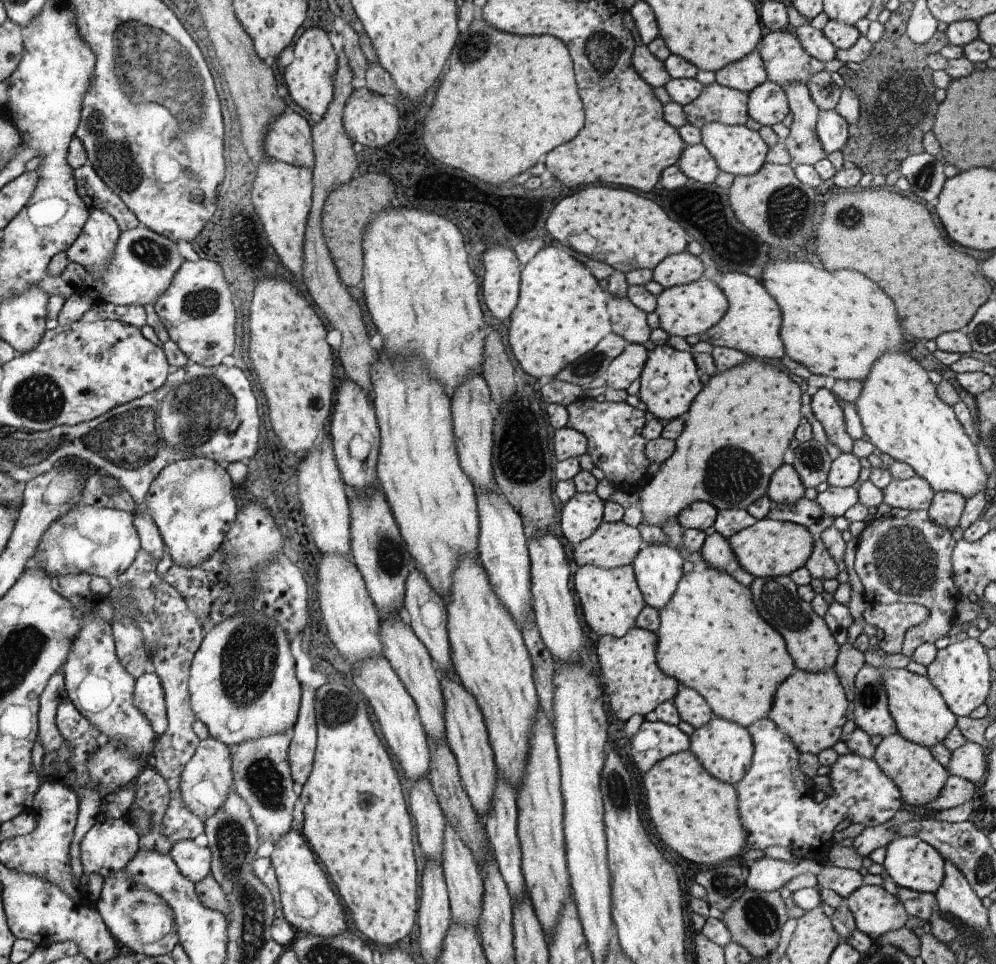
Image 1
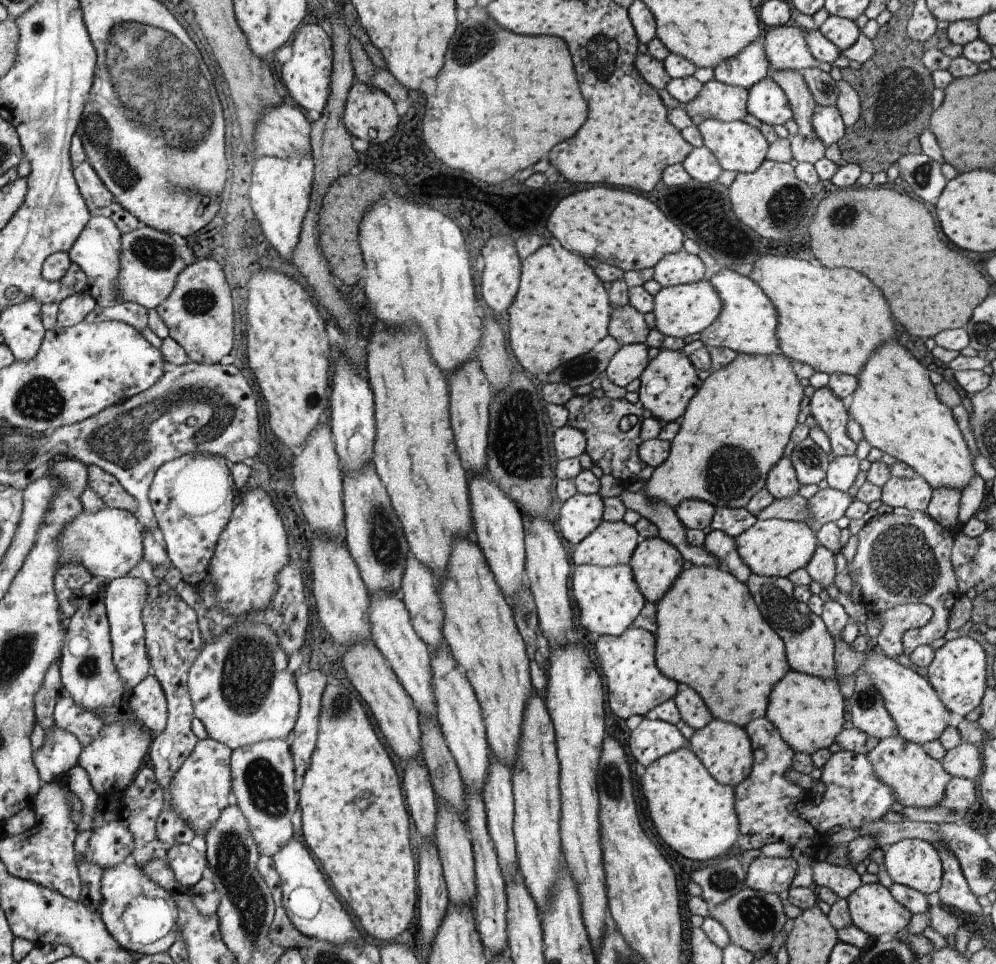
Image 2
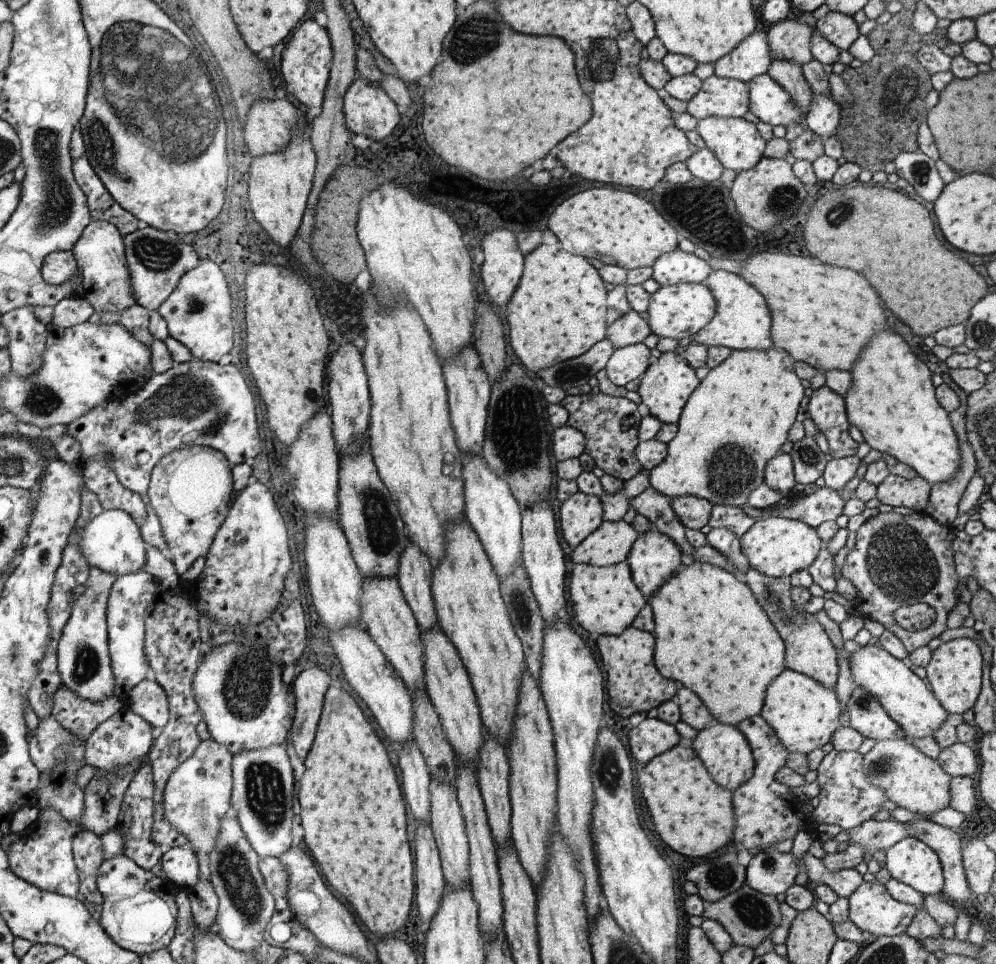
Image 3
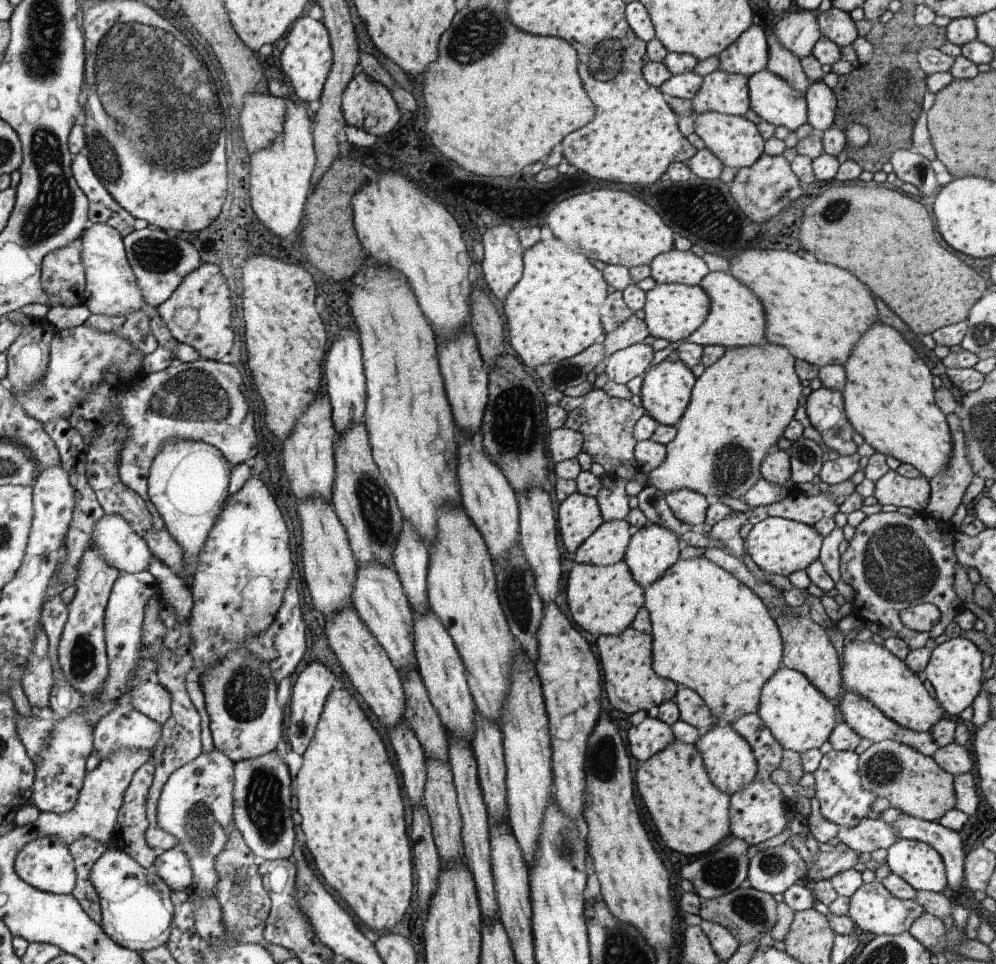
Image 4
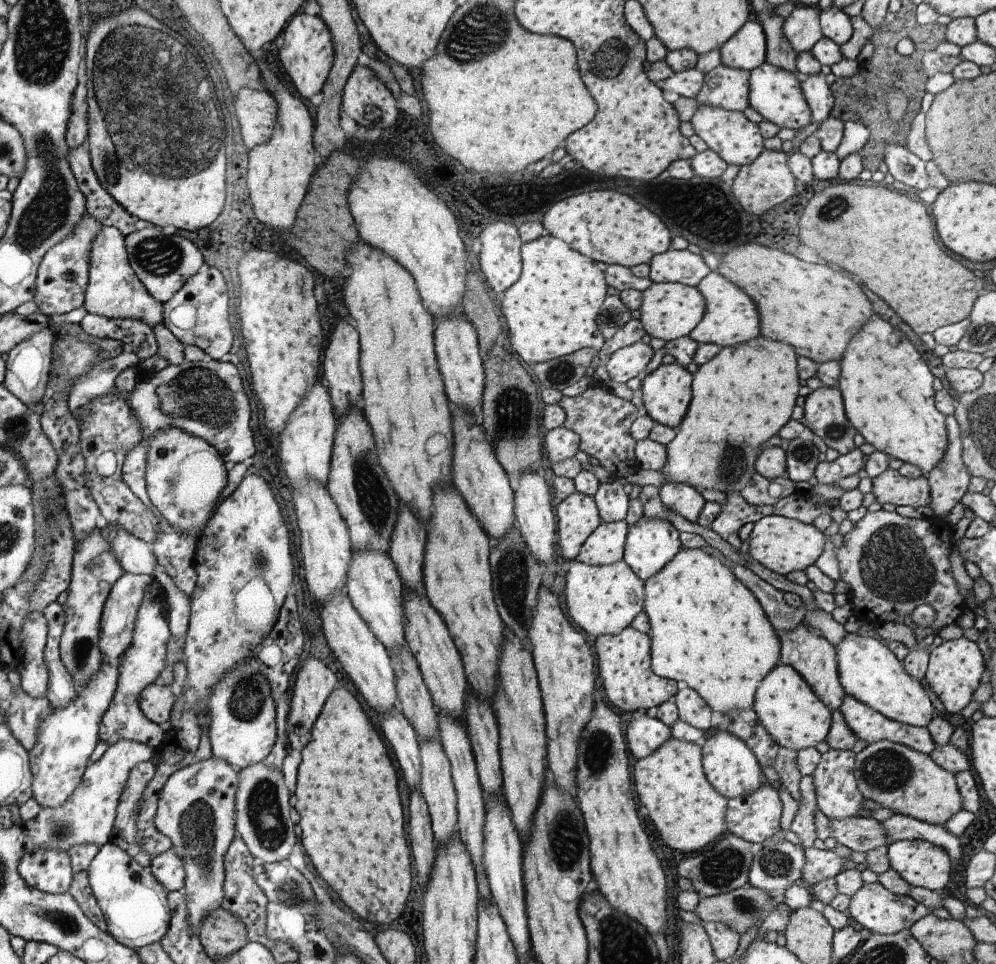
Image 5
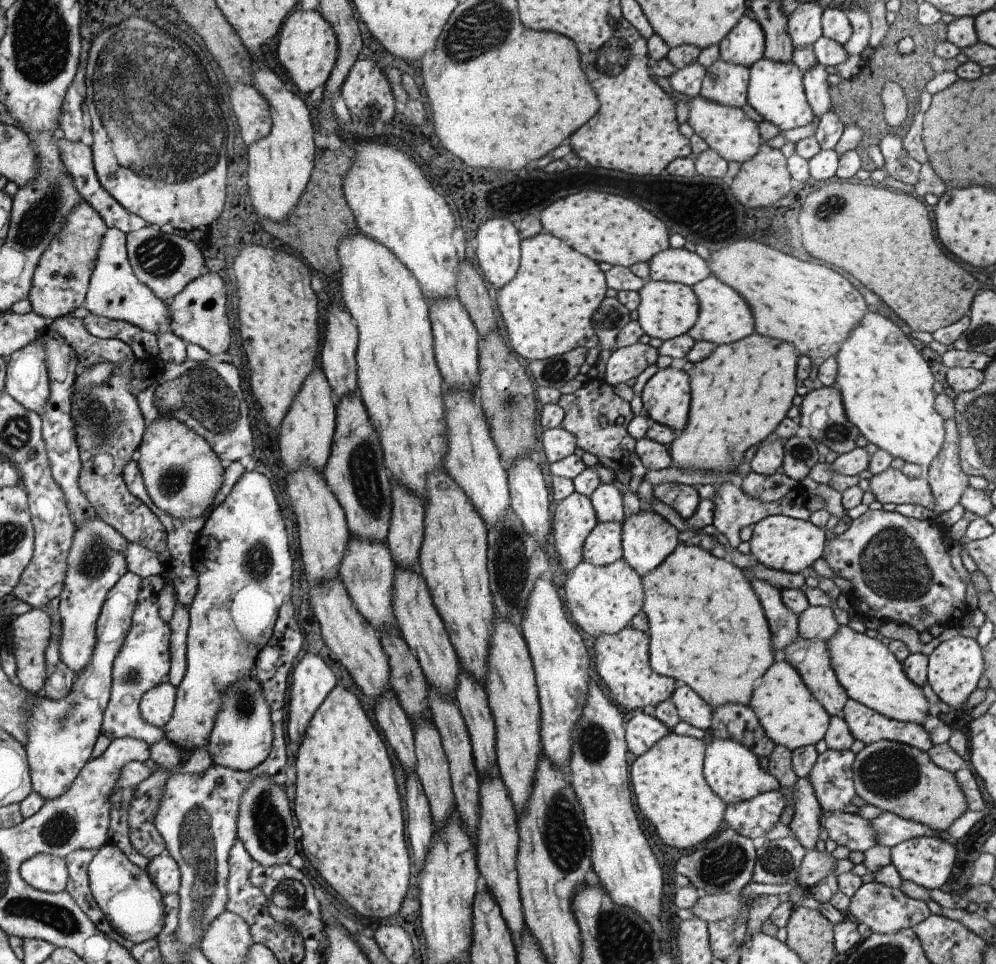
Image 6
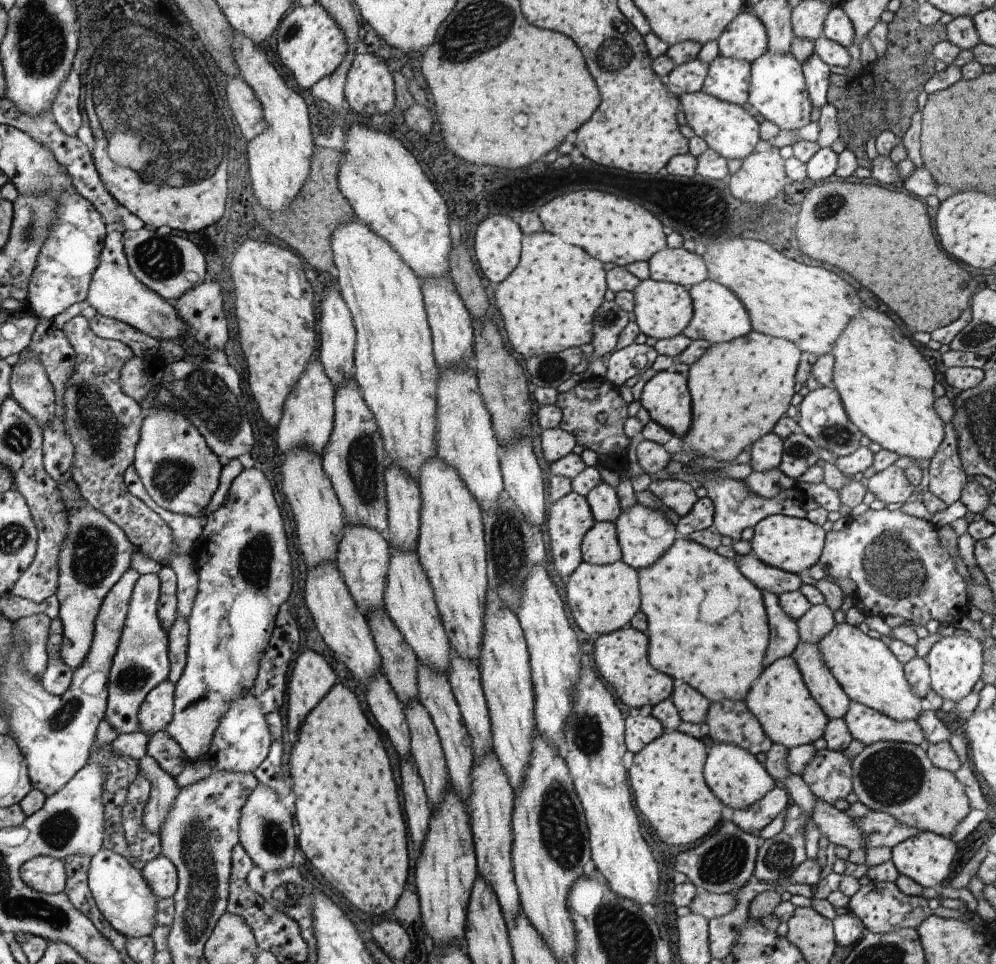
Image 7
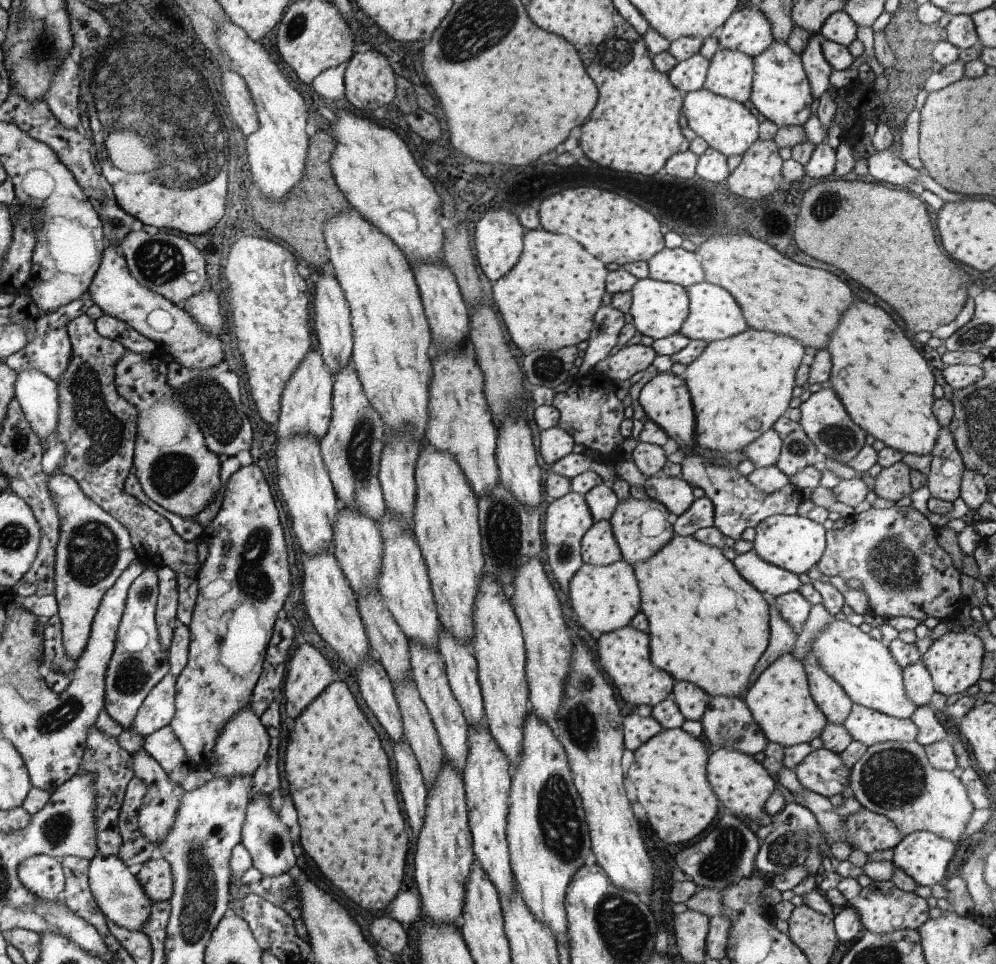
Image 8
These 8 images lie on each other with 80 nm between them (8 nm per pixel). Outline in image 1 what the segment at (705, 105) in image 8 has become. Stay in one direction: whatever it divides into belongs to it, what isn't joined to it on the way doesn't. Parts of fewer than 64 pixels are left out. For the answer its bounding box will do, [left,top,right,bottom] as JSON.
[701,123,769,176]

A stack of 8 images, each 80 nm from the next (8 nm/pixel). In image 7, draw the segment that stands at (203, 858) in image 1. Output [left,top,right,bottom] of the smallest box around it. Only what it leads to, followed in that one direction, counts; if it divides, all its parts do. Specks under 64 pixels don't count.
[141,855,179,899]

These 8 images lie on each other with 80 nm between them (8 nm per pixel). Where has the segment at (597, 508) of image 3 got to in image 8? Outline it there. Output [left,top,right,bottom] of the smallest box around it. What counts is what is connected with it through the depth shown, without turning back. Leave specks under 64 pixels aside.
[544,491,594,594]

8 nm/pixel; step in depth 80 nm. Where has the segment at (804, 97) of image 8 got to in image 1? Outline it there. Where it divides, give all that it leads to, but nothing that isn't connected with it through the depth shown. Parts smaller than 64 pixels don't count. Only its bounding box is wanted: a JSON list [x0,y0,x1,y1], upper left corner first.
[748,79,791,126]

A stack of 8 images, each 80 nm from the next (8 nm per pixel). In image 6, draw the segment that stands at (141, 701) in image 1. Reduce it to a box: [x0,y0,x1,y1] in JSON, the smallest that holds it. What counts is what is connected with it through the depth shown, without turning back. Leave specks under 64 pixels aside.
[139,683,176,728]

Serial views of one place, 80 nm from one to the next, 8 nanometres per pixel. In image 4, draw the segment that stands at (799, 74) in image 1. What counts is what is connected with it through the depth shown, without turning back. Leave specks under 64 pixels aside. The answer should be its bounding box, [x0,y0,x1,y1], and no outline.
[772,8,822,60]

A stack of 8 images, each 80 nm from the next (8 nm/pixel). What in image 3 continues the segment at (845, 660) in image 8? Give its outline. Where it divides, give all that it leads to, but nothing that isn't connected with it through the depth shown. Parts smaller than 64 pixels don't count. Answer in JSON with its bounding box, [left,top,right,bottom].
[850,642,949,744]

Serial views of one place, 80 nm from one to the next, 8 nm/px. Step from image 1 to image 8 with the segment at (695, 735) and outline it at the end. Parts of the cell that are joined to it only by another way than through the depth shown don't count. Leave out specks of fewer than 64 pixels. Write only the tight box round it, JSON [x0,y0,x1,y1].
[706,748,778,827]

